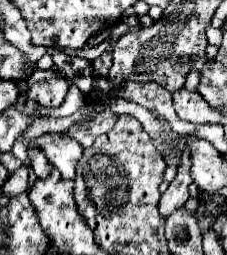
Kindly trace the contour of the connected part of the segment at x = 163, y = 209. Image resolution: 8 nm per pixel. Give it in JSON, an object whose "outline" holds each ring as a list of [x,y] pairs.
{"outline":[[[186,148],[180,156],[180,164],[178,164],[178,172],[176,178],[170,182],[168,190],[162,194],[160,198],[160,214],[166,218],[170,216],[176,208],[180,208],[186,200],[188,200],[188,186],[192,184],[192,176],[190,176],[190,148]]]}

